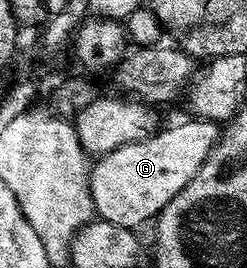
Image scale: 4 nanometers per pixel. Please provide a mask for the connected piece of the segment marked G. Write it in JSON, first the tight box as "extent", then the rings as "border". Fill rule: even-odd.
{"extent":[89,118,219,229],"border":[[[188,118],[182,124],[173,124],[170,128],[162,127],[153,133],[152,136],[142,140],[132,140],[130,144],[121,144],[115,150],[106,152],[104,156],[98,156],[92,161],[89,169],[89,192],[93,199],[95,213],[100,219],[107,222],[115,222],[124,228],[140,229],[140,224],[152,221],[195,178],[199,166],[207,158],[207,154],[217,143],[219,128],[212,120],[198,120]]]}

